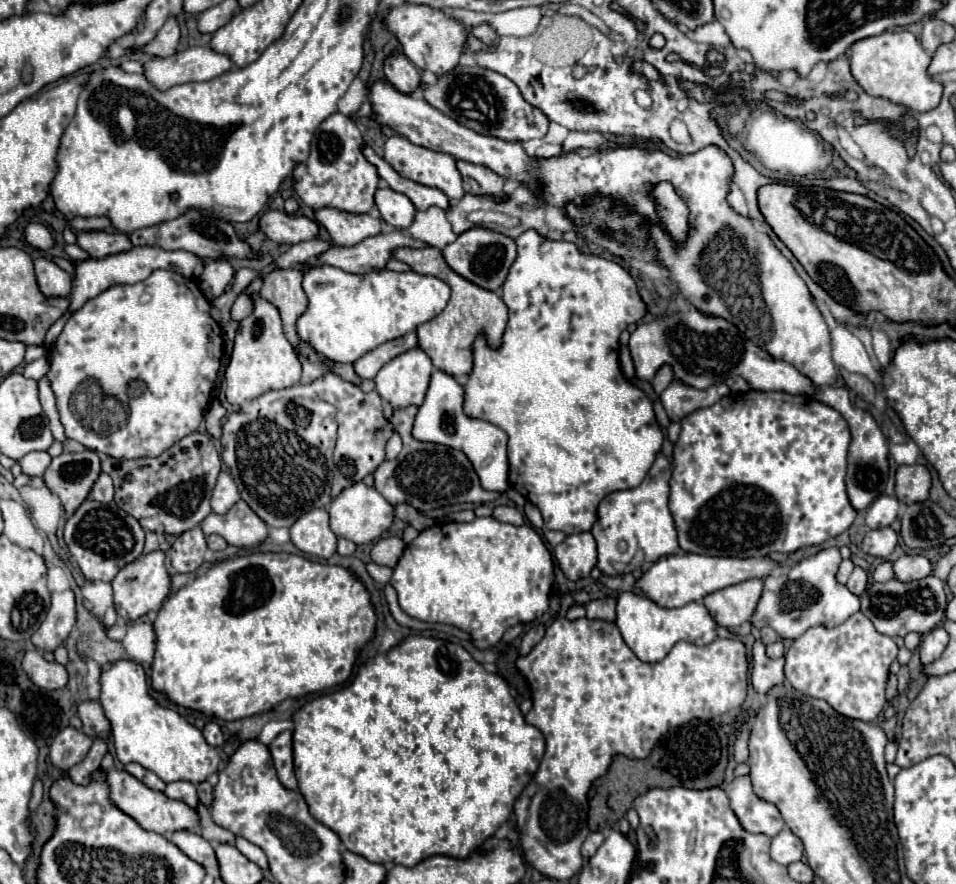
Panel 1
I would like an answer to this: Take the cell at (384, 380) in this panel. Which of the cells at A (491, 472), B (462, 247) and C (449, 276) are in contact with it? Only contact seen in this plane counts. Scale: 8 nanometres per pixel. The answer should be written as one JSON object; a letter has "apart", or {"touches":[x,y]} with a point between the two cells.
{"A":{"touches":[427,387]},"B":"apart","C":{"touches":[428,356]}}

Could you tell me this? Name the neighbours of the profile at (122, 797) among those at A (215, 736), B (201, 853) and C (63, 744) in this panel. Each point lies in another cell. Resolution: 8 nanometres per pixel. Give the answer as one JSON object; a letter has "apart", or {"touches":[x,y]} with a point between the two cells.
{"A":"apart","B":{"touches":[182,829]},"C":"apart"}

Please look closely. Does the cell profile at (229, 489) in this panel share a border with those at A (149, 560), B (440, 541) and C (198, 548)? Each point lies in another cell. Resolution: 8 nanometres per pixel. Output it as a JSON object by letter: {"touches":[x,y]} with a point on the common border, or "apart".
{"A":"apart","B":"apart","C":"apart"}

